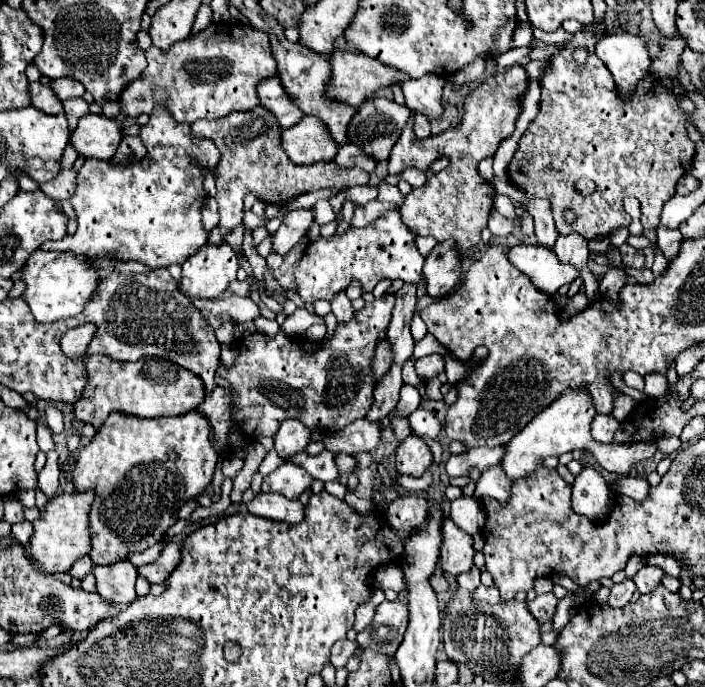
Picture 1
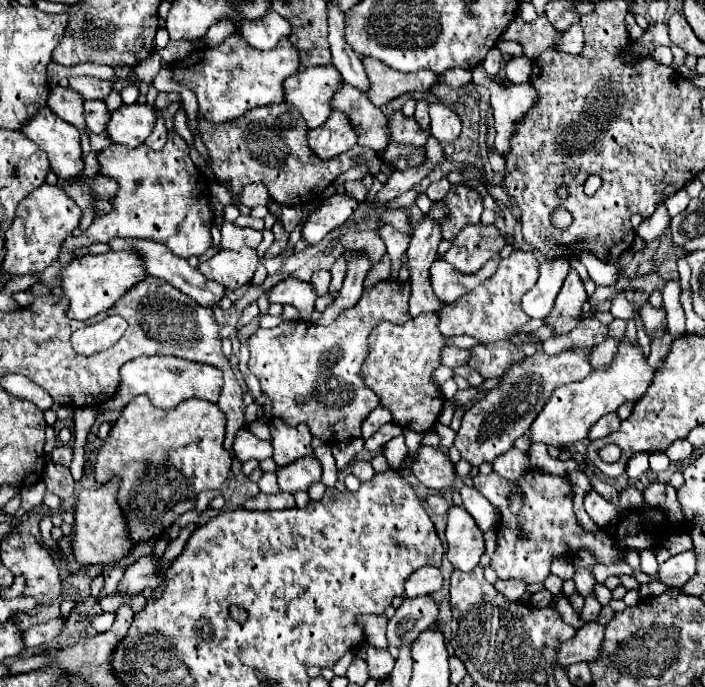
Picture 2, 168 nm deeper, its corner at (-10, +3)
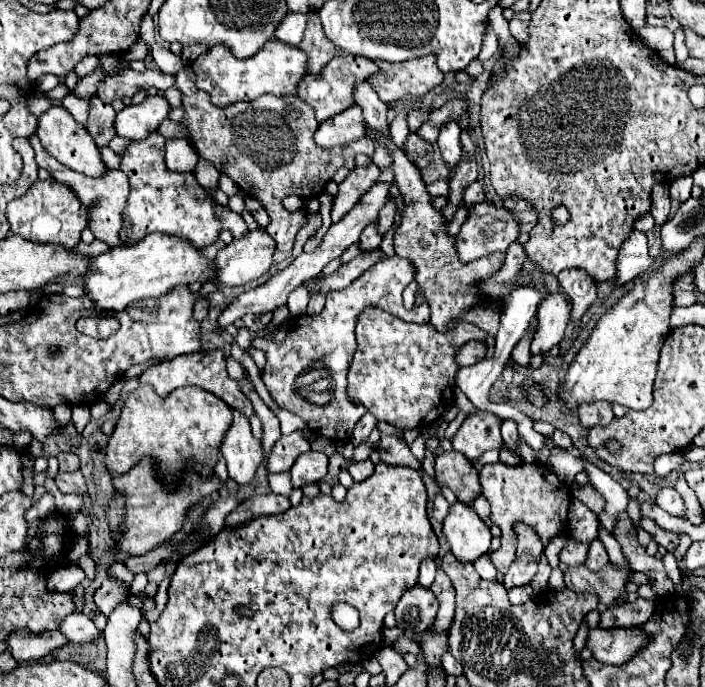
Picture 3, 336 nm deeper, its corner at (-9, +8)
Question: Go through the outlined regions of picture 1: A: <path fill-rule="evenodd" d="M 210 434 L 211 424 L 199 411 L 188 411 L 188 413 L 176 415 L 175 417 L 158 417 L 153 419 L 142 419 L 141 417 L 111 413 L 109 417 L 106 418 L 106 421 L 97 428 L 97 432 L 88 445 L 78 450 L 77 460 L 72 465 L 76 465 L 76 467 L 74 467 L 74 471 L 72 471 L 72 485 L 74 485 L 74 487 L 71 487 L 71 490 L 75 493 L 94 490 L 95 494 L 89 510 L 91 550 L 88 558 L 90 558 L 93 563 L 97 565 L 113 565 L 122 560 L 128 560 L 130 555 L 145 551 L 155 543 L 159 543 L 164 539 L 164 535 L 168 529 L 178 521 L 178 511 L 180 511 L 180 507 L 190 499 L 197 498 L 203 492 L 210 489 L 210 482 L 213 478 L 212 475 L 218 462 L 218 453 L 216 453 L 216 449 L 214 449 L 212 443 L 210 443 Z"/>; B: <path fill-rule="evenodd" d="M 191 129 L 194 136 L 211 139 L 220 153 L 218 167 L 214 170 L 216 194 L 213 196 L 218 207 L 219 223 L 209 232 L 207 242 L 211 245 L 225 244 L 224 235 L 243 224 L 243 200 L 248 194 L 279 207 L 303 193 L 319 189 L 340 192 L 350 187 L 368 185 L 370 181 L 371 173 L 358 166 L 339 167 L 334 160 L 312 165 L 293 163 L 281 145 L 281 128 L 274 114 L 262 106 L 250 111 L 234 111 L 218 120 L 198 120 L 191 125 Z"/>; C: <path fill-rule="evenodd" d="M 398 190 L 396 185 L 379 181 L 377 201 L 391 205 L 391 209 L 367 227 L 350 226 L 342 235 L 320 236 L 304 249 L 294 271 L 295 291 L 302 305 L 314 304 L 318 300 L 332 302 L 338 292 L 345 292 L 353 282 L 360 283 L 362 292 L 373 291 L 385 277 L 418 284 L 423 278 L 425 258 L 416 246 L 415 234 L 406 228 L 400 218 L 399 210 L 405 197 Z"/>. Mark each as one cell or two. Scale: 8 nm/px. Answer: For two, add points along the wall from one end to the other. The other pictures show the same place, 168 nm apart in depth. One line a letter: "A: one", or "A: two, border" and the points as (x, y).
A: one
B: one
C: one

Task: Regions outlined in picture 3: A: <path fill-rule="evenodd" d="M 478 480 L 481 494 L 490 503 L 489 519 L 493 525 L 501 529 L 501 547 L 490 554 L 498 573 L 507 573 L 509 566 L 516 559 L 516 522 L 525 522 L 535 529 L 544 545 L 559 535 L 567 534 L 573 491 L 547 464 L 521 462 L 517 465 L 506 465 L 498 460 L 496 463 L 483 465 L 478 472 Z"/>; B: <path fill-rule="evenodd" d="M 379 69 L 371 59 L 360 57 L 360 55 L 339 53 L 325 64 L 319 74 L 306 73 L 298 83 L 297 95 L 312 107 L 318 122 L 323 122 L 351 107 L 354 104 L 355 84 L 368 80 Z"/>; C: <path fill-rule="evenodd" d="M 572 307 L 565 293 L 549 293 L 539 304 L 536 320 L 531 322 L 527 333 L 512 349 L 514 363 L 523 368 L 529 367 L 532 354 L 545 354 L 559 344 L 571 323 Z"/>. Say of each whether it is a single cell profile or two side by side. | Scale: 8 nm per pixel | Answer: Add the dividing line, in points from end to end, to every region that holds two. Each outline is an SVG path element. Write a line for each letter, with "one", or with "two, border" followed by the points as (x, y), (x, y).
A: one
B: one
C: two, border (536, 320), (535, 332), (529, 346), (531, 354)

